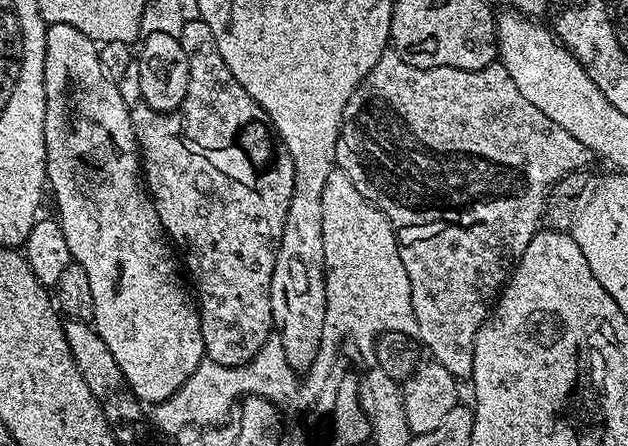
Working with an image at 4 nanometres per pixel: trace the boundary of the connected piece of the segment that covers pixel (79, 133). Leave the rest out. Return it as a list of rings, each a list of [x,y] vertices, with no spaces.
[[[54,22],[47,27],[44,87],[46,182],[51,197],[52,194],[56,197],[55,213],[72,257],[86,268],[86,276],[90,276],[90,289],[94,295],[92,322],[114,360],[118,360],[128,389],[141,403],[164,402],[190,380],[206,355],[197,303],[186,282],[184,287],[180,279],[181,267],[178,262],[176,267],[172,259],[173,247],[160,225],[160,217],[147,189],[142,188],[142,159],[132,127],[132,111],[122,100],[116,83],[102,76],[97,43],[70,24]]]

